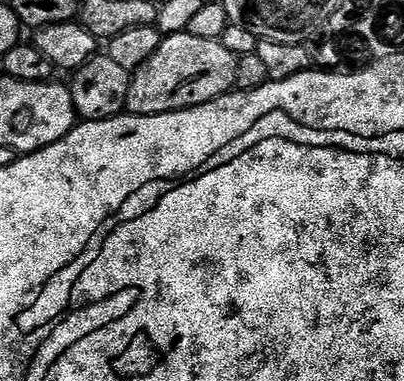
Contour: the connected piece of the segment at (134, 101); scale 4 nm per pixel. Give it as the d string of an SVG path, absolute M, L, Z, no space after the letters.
M188 33L167 35L160 49L133 72L126 111L131 115L159 115L199 107L221 95L229 95L236 87L237 64L236 56L228 53L219 40L192 37Z

